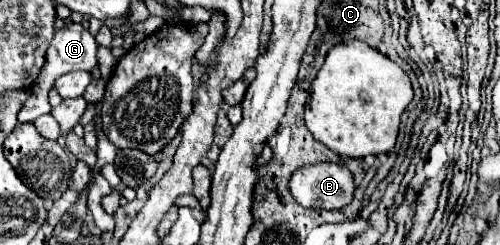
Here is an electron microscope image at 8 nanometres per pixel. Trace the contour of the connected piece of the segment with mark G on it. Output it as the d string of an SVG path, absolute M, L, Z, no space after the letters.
M69 24L65 28L61 28L59 32L55 32L53 36L53 42L47 50L47 56L45 56L45 63L41 74L37 76L37 82L33 84L33 94L27 98L27 102L23 104L21 112L19 112L19 124L25 124L25 122L35 122L37 116L43 116L51 112L51 105L47 100L47 94L53 86L53 82L67 74L67 72L75 72L75 70L87 70L91 72L95 66L97 66L97 44L95 44L95 36L85 30L81 24Z

